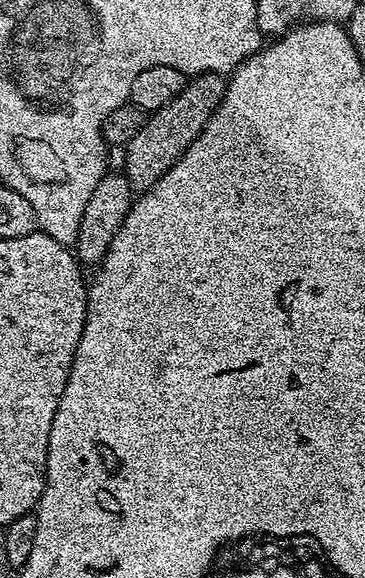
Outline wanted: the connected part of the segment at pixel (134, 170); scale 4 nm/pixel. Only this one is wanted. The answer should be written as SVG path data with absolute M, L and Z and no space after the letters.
M208 71L202 75L192 76L186 82L185 88L167 105L163 105L158 111L152 112L146 118L143 129L131 137L131 141L125 149L125 165L123 173L129 178L129 184L133 186L134 192L149 191L183 153L199 137L199 133L207 125L207 121L215 113L215 109L223 101L225 96L225 85L227 79L225 75L216 75Z

